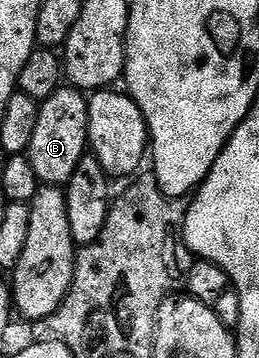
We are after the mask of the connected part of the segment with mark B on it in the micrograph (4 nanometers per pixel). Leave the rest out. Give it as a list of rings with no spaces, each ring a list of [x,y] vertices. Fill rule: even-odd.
[[[60,86],[44,103],[39,104],[37,129],[33,129],[33,141],[27,150],[27,158],[37,173],[40,184],[66,185],[73,177],[77,165],[88,154],[89,113],[87,112],[88,96],[70,86]]]

